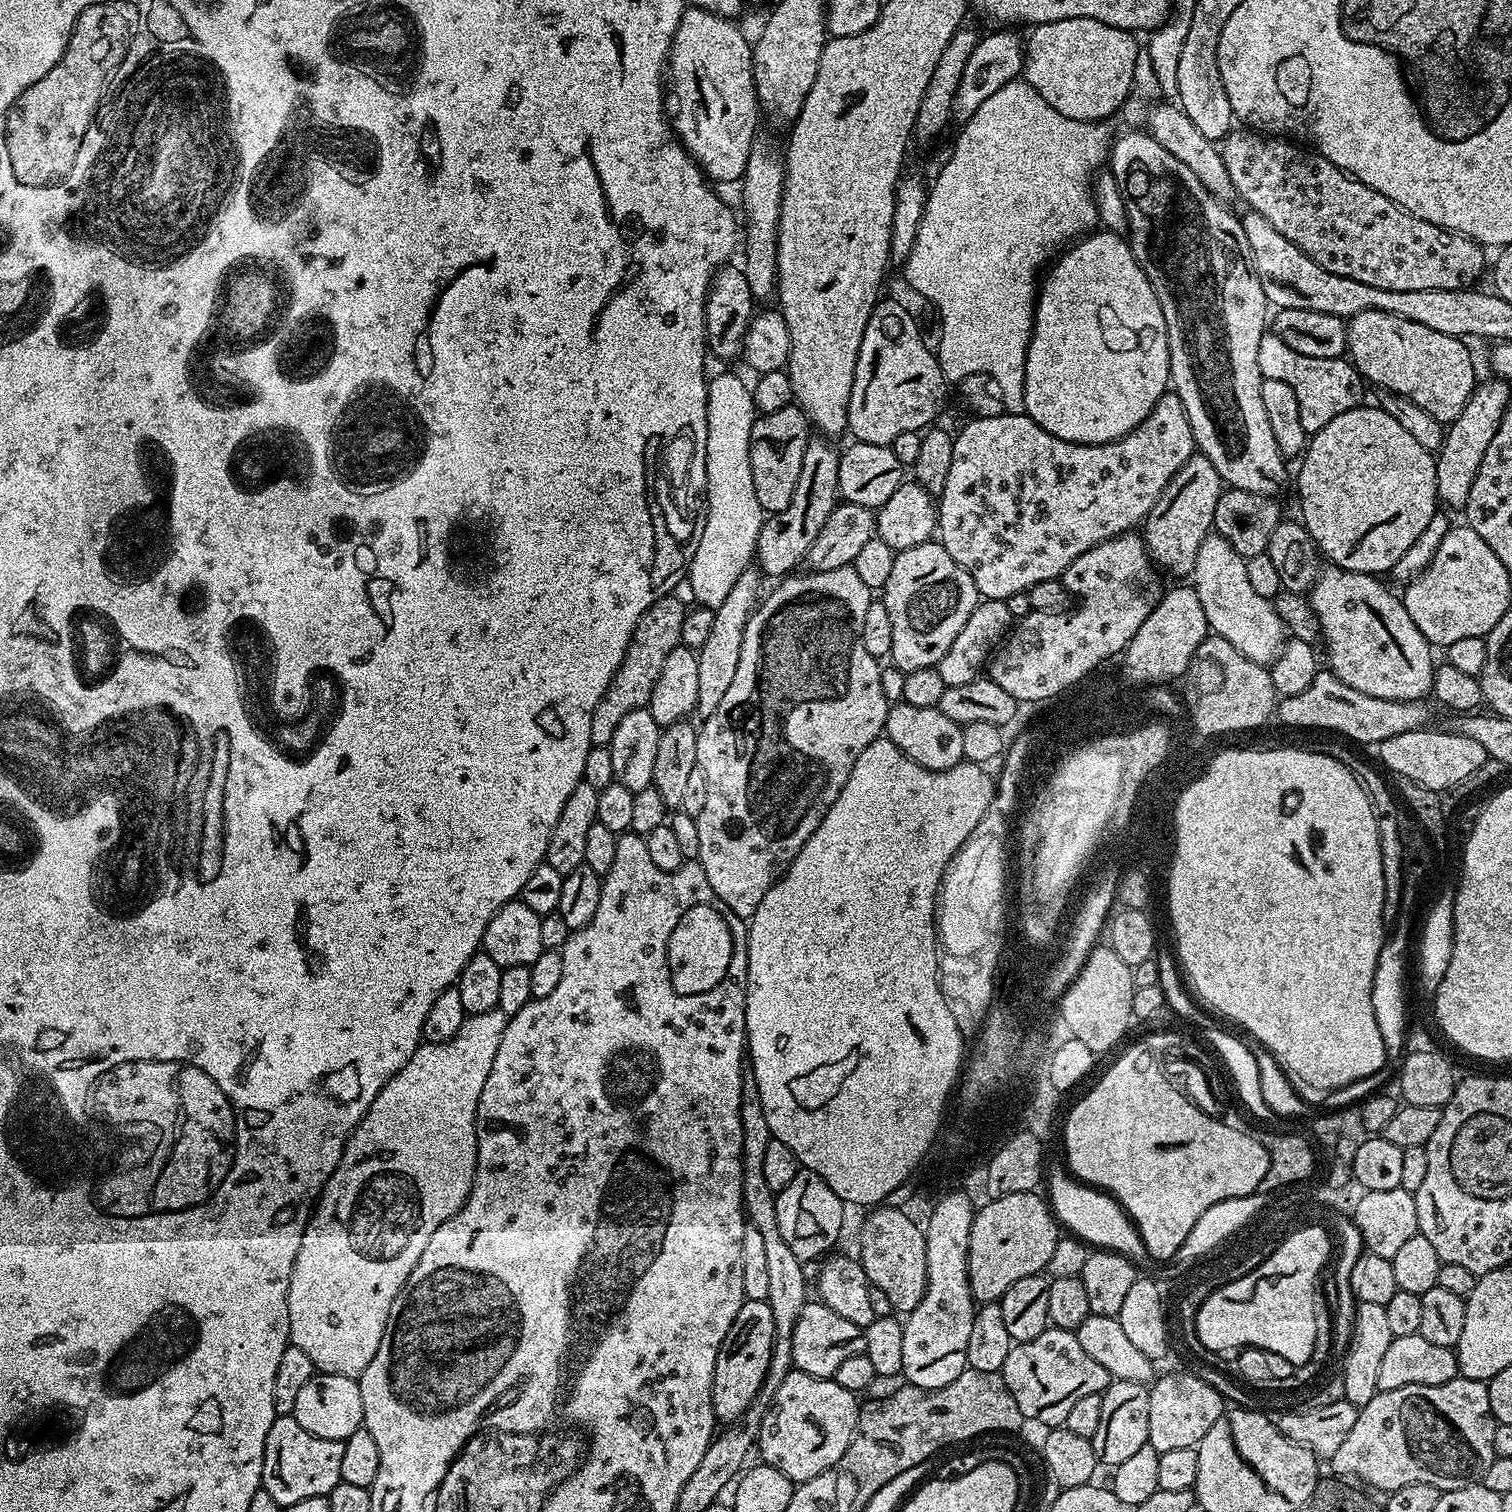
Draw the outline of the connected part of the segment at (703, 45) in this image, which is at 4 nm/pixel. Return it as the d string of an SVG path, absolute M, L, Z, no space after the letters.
M685 7L668 51L666 65L664 111L671 123L672 131L684 145L689 156L699 164L704 175L717 185L735 185L743 177L752 144L758 135L758 101L752 69L752 44L744 37L744 32L738 25L736 20L727 20L710 10Z

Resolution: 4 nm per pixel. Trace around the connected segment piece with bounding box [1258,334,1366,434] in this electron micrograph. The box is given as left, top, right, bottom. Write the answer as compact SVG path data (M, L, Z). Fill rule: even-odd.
M1266 334L1258 346L1258 370L1265 380L1286 382L1294 395L1298 397L1298 410L1302 410L1302 430L1314 433L1322 430L1326 422L1338 418L1338 414L1346 414L1346 410L1361 407L1366 389L1366 381L1351 362L1341 358L1306 358L1306 354L1298 354L1298 350L1290 350L1286 342L1275 334Z

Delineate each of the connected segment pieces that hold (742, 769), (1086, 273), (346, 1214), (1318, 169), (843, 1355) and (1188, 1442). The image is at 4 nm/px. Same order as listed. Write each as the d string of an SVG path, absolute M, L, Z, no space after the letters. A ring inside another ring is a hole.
M851 564L838 566L838 570L826 570L825 572L805 571L803 573L804 576L800 575L801 574L792 574L787 578L781 579L779 583L777 583L780 585L778 585L769 596L767 593L767 595L759 601L756 611L753 612L751 618L748 620L748 625L744 631L742 654L738 657L738 670L734 674L732 681L730 681L730 687L727 688L726 695L722 697L722 703L719 704L718 710L714 710L714 714L703 717L702 723L699 725L696 733L696 737L698 738L696 767L702 770L702 774L708 776L706 778L706 803L702 806L702 814L695 816L696 825L698 826L698 862L702 866L702 870L706 870L706 879L710 881L710 890L714 890L716 900L719 901L731 915L745 918L750 918L754 914L754 910L758 910L758 902L762 902L762 898L766 898L766 890L770 890L770 886L774 886L779 882L784 871L794 862L798 850L802 850L802 846L806 846L806 838L810 838L810 834L814 834L814 830L818 830L822 818L826 818L830 806L834 806L838 794L842 794L842 786L846 786L846 778L850 778L850 770L854 770L854 762L858 762L858 754L862 754L862 750L866 750L866 746L870 746L870 742L881 739L882 733L884 732L884 723L888 717L890 707L890 699L888 700L887 694L884 693L884 680L880 677L881 661L875 660L870 654L866 654L866 646L862 646L862 622L866 618L866 610L870 607L870 602L874 599L873 589L868 588L866 582L862 582L862 578L858 578L858 570Z
M1096 230L1091 234L1079 237L1071 247L1061 251L1051 261L1050 267L1043 273L1038 284L1036 312L1032 315L1032 337L1026 350L1026 366L1024 367L1023 415L1038 422L1038 426L1042 426L1042 430L1046 430L1046 434L1054 434L1054 438L1062 438L1062 442L1105 444L1121 440L1151 414L1158 398L1162 398L1162 394L1169 391L1169 370L1170 350L1166 338L1166 318L1162 314L1162 306L1158 306L1158 298L1154 294L1142 266L1138 266L1138 262L1134 258L1132 247L1129 246L1127 239L1114 232Z
M501 1008L486 1010L482 1014L466 1017L462 1022L462 1030L454 1034L454 1038L445 1044L421 1043L414 1050L410 1062L398 1070L382 1086L378 1098L366 1110L362 1122L353 1130L346 1142L342 1158L330 1174L326 1186L320 1191L320 1198L312 1210L306 1230L302 1234L302 1246L298 1246L298 1258L294 1258L294 1274L290 1274L290 1294L288 1309L290 1310L290 1343L298 1346L310 1357L313 1369L320 1374L342 1374L359 1378L370 1366L370 1358L378 1354L378 1342L382 1342L382 1334L386 1330L386 1322L390 1318L390 1306L394 1306L394 1298L404 1289L405 1282L410 1278L414 1266L418 1266L418 1258L422 1258L422 1250L426 1250L426 1242L430 1242L434 1230L442 1226L466 1202L468 1191L472 1189L472 1179L476 1173L476 1111L478 1098L482 1098L482 1086L486 1086L486 1078L490 1078L490 1066L494 1066L494 1054L498 1054L498 1045L502 1042L502 1034L508 1025L508 1015Z
M1230 131L1222 141L1226 174L1230 174L1233 193L1241 196L1251 211L1262 214L1282 238L1290 238L1302 254L1314 258L1322 270L1354 278L1354 282L1366 282L1366 286L1378 286L1378 290L1454 290L1475 285L1475 280L1483 274L1485 249L1469 236L1414 218L1414 214L1349 176L1315 150L1307 152L1272 134L1240 131L1244 132Z
M809 1299L802 1306L802 1314L798 1314L798 1322L794 1322L792 1335L792 1366L795 1371L818 1378L832 1378L846 1358L854 1358L854 1354L863 1351L864 1329L854 1325L850 1319L842 1318L819 1299Z
M1188 1370L1172 1372L1158 1380L1148 1390L1150 1398L1148 1443L1159 1453L1179 1450L1182 1446L1195 1448L1206 1434L1206 1430L1210 1430L1210 1426L1214 1426L1214 1422L1218 1422L1218 1418L1225 1415L1225 1398L1214 1387L1207 1385L1202 1378L1192 1376Z

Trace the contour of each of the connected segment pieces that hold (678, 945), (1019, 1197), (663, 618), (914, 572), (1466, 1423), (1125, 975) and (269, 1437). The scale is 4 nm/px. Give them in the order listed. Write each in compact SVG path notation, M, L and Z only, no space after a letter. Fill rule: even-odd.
M712 904L690 906L690 910L678 918L678 926L674 926L674 934L670 934L668 943L668 973L672 976L674 990L683 996L714 990L714 986L724 983L728 976L731 957L732 935L728 916Z
M1039 1191L1006 1194L979 1205L970 1230L968 1277L972 1295L980 1302L996 1302L1018 1278L1043 1273L1061 1236L1049 1201Z
M669 594L658 598L654 606L642 614L638 626L634 630L632 640L628 643L626 654L598 706L594 706L590 718L590 738L593 745L607 746L612 743L614 730L618 730L618 722L630 714L630 710L647 708L654 694L654 686L658 682L658 674L662 674L662 666L670 650L681 647L684 636L684 604L679 595Z
M929 542L897 552L890 578L886 578L886 586L882 589L882 599L890 613L890 623L894 630L890 660L901 668L901 673L907 674L923 668L935 668L944 660L946 650L950 650L950 642L958 638L962 626L966 626L966 618L970 618L978 603L978 593L974 578L970 578L970 574L966 574L966 570L962 570L962 566L958 566L950 554L946 554L939 542Z
M1457 1375L1455 1380L1442 1382L1442 1386L1402 1386L1398 1390L1377 1392L1370 1402L1359 1405L1354 1427L1330 1458L1330 1464L1337 1477L1361 1480L1356 1482L1369 1484L1364 1486L1377 1488L1381 1494L1393 1492L1402 1486L1414 1486L1414 1482L1426 1482L1426 1486L1449 1492L1461 1488L1463 1484L1479 1481L1490 1467L1490 1462L1496 1460L1496 1424L1490 1410L1488 1386L1482 1380L1468 1380L1465 1376Z
M1097 946L1086 958L1081 973L1073 980L1073 984L1065 990L1058 1001L1060 1016L1068 1027L1067 1035L1073 1040L1090 1046L1093 1054L1108 1052L1128 1032L1128 1023L1133 1023L1132 1003L1138 987L1134 969L1114 950L1107 946Z
M277 1416L266 1434L266 1450L262 1458L262 1478L260 1483L278 1502L281 1509L302 1498L328 1497L338 1486L342 1474L343 1440L318 1438L310 1430L302 1430L298 1422L290 1416Z

